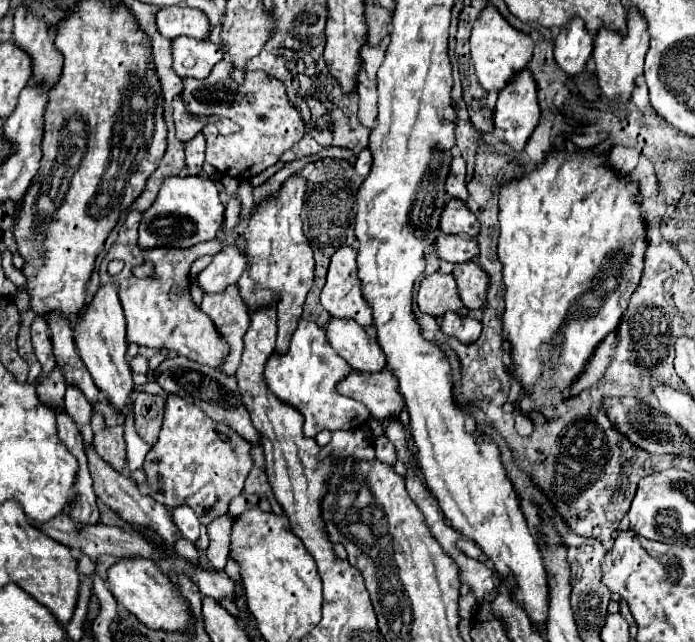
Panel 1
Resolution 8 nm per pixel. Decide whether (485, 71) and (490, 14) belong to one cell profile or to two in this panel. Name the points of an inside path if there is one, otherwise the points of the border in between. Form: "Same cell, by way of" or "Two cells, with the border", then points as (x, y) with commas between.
Same cell, by way of (482, 32)

